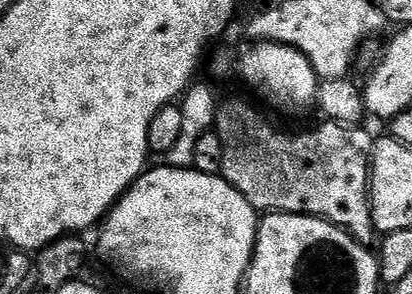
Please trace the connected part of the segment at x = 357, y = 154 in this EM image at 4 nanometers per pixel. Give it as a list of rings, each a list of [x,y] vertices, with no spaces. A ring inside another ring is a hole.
[[[225,103],[220,104],[215,130],[217,136],[223,141],[223,169],[221,170],[221,178],[228,181],[232,187],[239,189],[239,193],[243,193],[243,197],[247,197],[247,201],[257,210],[258,213],[280,213],[283,215],[313,215],[316,219],[326,219],[329,223],[334,223],[337,227],[341,227],[352,237],[358,239],[360,243],[372,244],[373,235],[375,236],[375,228],[373,226],[373,205],[369,201],[369,172],[371,170],[371,156],[373,154],[374,136],[369,136],[364,131],[364,126],[345,127],[341,123],[322,122],[322,127],[313,127],[310,131],[297,131],[292,135],[289,131],[280,131],[277,127],[272,127],[255,108],[249,103]]]

